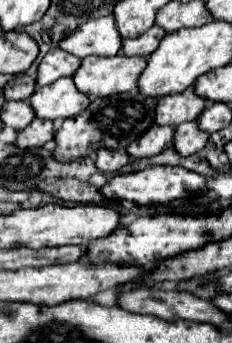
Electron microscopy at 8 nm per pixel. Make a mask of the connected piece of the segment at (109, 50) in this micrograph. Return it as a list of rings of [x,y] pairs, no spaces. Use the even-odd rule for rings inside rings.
[[[104,16],[96,20],[88,20],[76,32],[66,36],[60,42],[60,48],[84,58],[84,56],[116,56],[122,48],[122,36],[116,32],[114,16]]]

